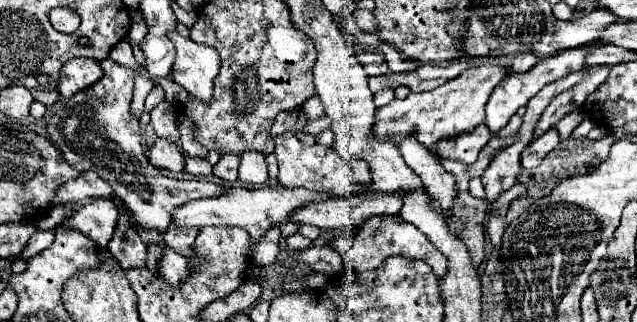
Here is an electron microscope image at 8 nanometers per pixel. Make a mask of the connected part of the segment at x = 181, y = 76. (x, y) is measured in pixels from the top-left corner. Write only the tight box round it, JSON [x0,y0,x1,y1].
[168,32,220,102]

